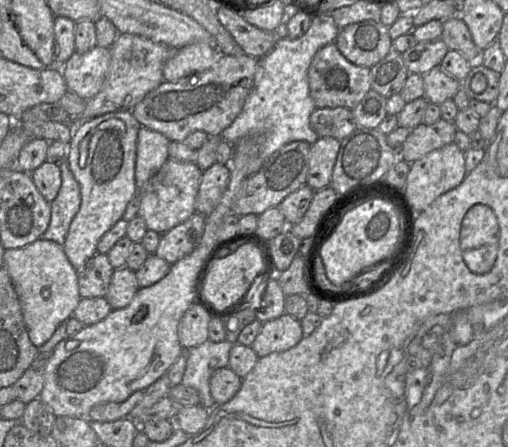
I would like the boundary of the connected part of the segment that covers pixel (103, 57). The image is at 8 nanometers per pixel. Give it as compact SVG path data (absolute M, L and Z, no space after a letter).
M96 46L85 53L75 51L62 67L68 90L84 100L92 99L105 82L110 61L110 48Z

